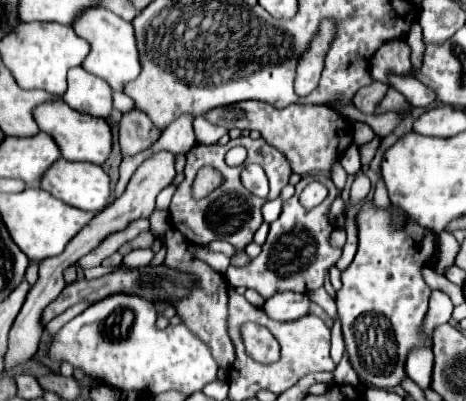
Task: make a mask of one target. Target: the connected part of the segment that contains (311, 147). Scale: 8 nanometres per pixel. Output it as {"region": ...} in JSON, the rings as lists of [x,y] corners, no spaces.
{"region":[[[243,100],[227,106],[217,106],[215,110],[209,110],[205,114],[205,120],[209,120],[215,126],[225,128],[239,128],[245,130],[251,126],[251,130],[259,130],[263,140],[267,140],[273,148],[277,148],[291,164],[291,170],[295,174],[311,174],[311,172],[329,172],[331,164],[337,158],[337,152],[347,148],[351,142],[351,124],[333,108],[329,106],[287,106],[287,108],[271,108],[265,102],[257,100]]]}

